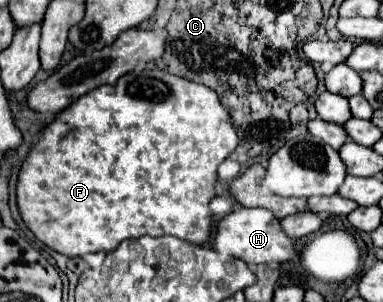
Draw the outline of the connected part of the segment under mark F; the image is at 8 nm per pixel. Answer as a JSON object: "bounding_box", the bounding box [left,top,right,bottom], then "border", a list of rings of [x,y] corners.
{"bounding_box":[16,66,238,256],"border":[[[140,66],[134,72],[128,72],[120,76],[120,80],[112,86],[96,88],[96,92],[88,92],[88,96],[82,96],[80,100],[72,102],[68,108],[64,108],[48,126],[44,126],[38,142],[30,148],[16,182],[16,204],[20,210],[20,216],[24,224],[34,232],[34,236],[44,242],[48,248],[64,254],[64,256],[84,256],[88,252],[112,252],[122,240],[128,238],[140,238],[140,236],[162,236],[170,234],[180,240],[202,244],[208,240],[210,234],[210,210],[208,202],[216,196],[214,182],[218,180],[218,166],[230,156],[230,152],[236,148],[238,136],[236,130],[230,124],[230,116],[224,110],[224,106],[218,100],[218,94],[212,92],[212,88],[196,82],[188,82],[180,76],[172,76],[168,72],[162,72],[154,66]]]}

